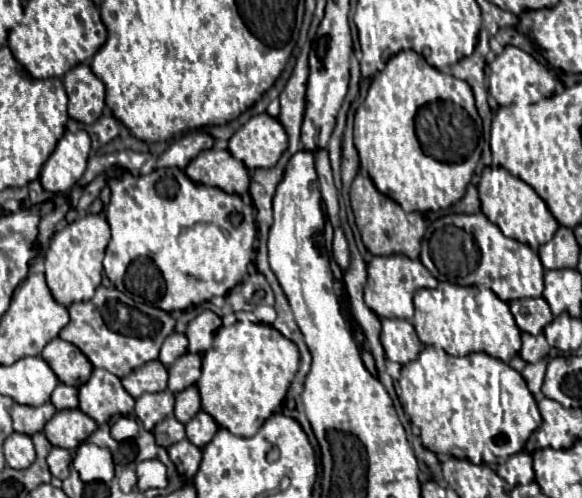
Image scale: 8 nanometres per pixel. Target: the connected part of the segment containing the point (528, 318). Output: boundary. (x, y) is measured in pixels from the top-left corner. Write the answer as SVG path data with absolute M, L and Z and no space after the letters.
M521 298L509 302L511 314L521 332L541 334L543 328L553 320L549 304L543 298Z

